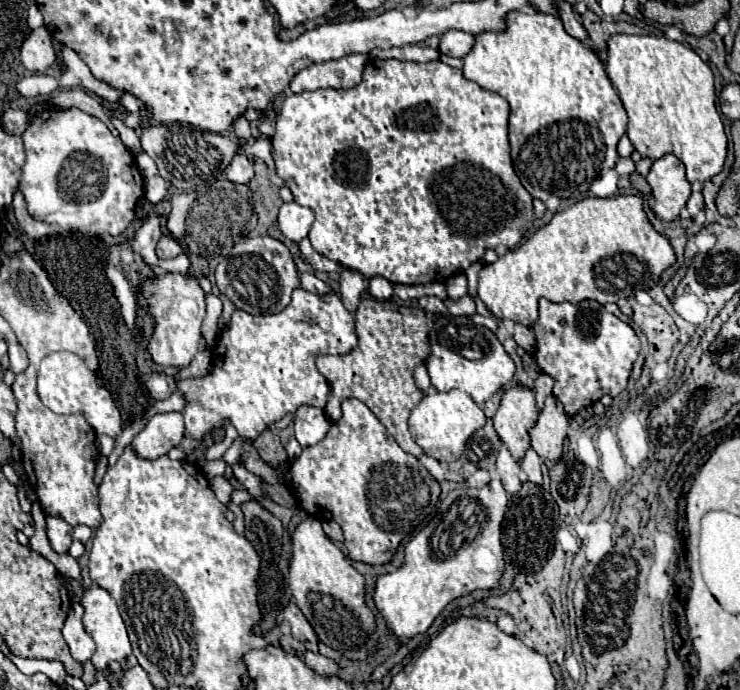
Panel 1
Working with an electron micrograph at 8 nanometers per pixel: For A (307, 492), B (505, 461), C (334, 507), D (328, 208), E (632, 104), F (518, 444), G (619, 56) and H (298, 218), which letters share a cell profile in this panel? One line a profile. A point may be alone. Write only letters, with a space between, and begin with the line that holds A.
A C
B
D
E G
F
H

